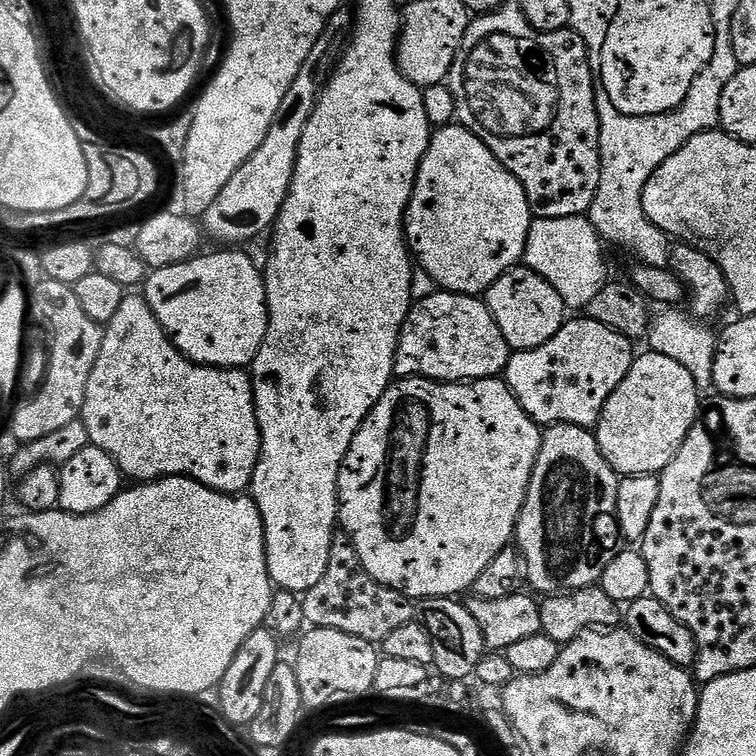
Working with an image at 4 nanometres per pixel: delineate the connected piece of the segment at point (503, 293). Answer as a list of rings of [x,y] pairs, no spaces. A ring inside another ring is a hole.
[[[517,266],[502,274],[502,278],[488,288],[486,303],[512,352],[534,350],[550,342],[550,338],[554,338],[554,334],[558,334],[566,322],[566,309],[558,290],[554,290],[546,278],[534,274],[534,270],[526,266]]]

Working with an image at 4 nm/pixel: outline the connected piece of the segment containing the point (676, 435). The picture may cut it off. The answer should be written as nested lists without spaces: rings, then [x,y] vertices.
[[[645,351],[645,356],[637,355],[633,359],[630,370],[622,382],[606,398],[606,406],[596,423],[594,435],[606,462],[615,470],[617,476],[654,476],[664,471],[666,466],[678,454],[682,442],[690,434],[696,417],[700,415],[702,403],[701,389],[697,388],[694,378],[690,378],[690,370],[674,362],[674,358],[666,358],[666,354]]]

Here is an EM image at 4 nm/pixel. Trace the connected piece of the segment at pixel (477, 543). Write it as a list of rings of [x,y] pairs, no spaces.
[[[409,376],[389,384],[382,398],[372,407],[370,414],[354,434],[354,442],[350,442],[350,450],[342,462],[338,478],[340,499],[338,524],[343,535],[352,540],[360,565],[380,584],[390,586],[416,602],[433,600],[439,596],[456,598],[460,596],[459,592],[467,593],[475,585],[478,574],[482,574],[482,570],[486,570],[486,566],[494,562],[494,558],[502,549],[513,543],[516,523],[540,453],[541,435],[541,425],[535,424],[526,414],[526,410],[522,410],[518,398],[509,390],[503,379],[445,382],[426,380],[422,376]]]

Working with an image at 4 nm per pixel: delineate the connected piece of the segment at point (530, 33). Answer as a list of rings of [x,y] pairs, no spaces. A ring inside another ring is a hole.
[[[505,2],[493,12],[477,15],[466,30],[466,38],[462,38],[462,46],[454,58],[454,66],[450,70],[446,81],[449,90],[454,94],[456,103],[456,120],[465,128],[469,128],[477,138],[522,182],[526,190],[526,198],[532,207],[533,217],[536,218],[570,218],[571,216],[585,215],[594,202],[594,194],[598,194],[600,181],[600,119],[596,109],[596,79],[592,77],[590,58],[586,50],[586,42],[577,33],[571,30],[563,32],[539,32],[526,22],[526,14],[520,9],[519,3]]]

